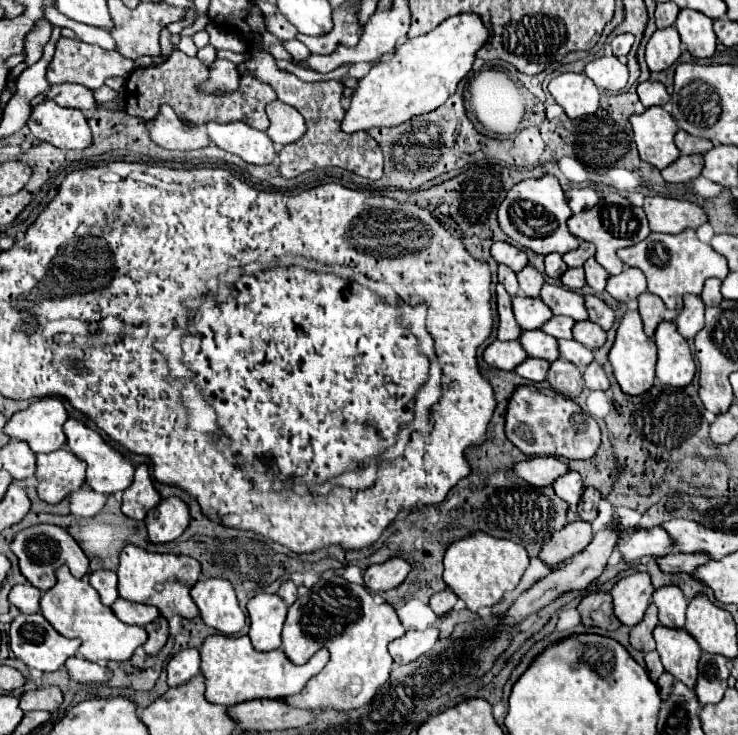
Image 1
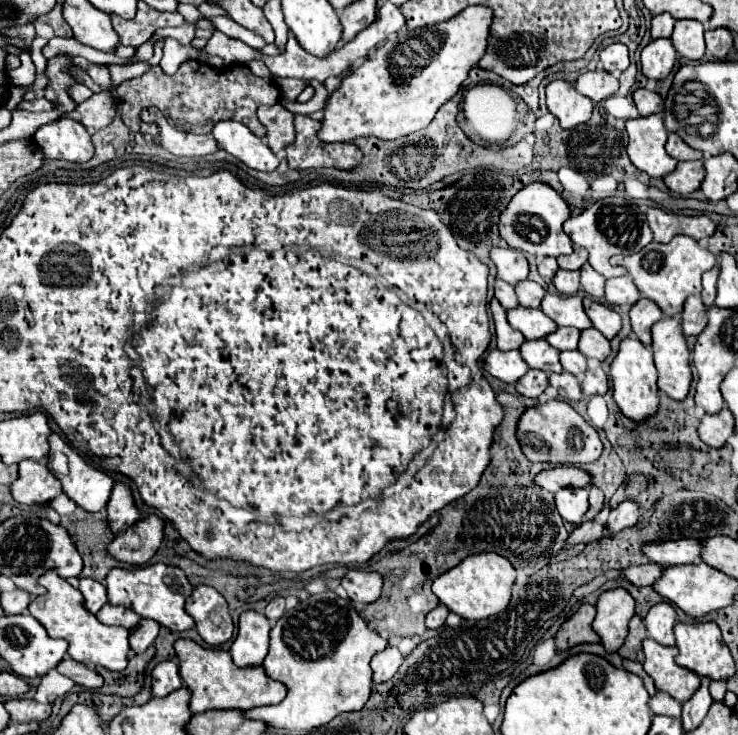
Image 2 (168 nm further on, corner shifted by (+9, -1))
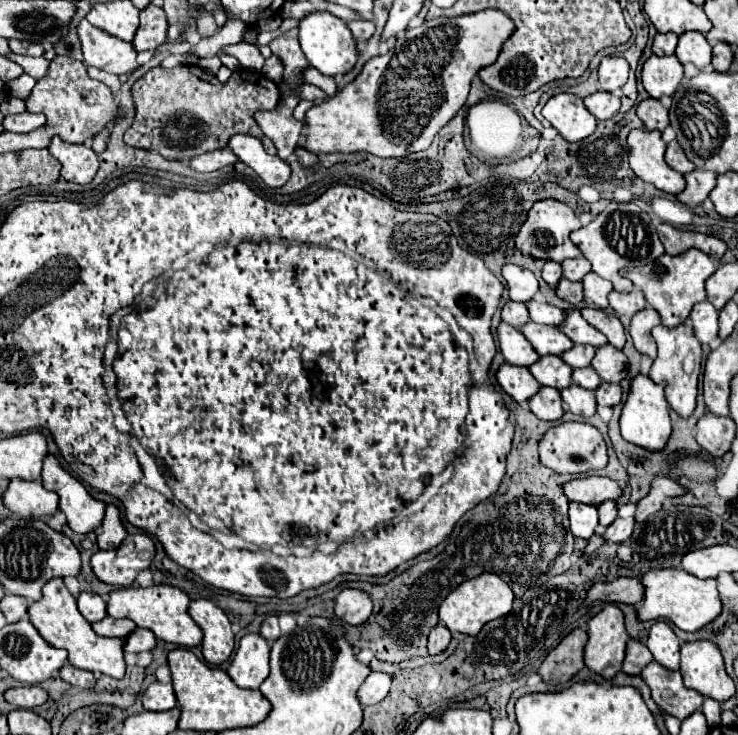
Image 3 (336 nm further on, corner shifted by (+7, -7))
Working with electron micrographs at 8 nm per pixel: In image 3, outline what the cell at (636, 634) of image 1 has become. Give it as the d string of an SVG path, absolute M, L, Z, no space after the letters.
M629 639L625 661L623 661L623 671L629 673L629 675L639 675L643 671L643 667L651 661L653 661L653 655L641 641Z

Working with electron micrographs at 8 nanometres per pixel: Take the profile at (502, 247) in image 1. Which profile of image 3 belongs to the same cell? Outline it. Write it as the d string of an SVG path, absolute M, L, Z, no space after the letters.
M513 263L505 265L503 267L503 279L507 281L509 297L513 301L527 303L539 291L539 283L537 283L535 275L529 269L523 269L519 265L513 265Z

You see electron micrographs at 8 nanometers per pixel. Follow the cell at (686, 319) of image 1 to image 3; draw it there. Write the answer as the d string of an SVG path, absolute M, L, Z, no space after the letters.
M701 301L697 303L693 309L691 309L691 315L689 315L689 321L693 325L693 331L697 335L697 339L703 343L703 345L709 345L717 333L719 333L719 327L717 327L717 309L709 303L709 301Z

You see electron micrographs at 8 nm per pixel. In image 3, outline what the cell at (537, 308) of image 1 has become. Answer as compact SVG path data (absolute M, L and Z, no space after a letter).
M529 321L519 331L525 335L525 339L529 339L529 343L539 355L561 355L573 345L571 339L567 339L567 335L563 335L557 327Z

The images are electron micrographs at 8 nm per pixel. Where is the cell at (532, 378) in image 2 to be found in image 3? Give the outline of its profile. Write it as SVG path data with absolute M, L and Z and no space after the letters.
M541 387L535 393L535 397L527 401L527 405L539 419L545 419L545 421L557 421L563 415L561 395L551 387Z

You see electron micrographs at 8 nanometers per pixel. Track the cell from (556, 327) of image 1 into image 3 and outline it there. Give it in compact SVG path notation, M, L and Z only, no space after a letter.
M575 343L571 347L571 351L565 351L561 357L563 357L565 363L569 363L573 369L577 369L577 367L591 365L593 355L595 355L595 347L591 347L591 345L577 345Z

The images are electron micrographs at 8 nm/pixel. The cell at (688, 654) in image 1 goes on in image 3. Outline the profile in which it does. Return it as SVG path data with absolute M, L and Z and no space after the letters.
M651 663L645 667L641 677L651 687L651 695L657 707L673 717L685 719L693 711L699 711L703 705L705 697L697 691L687 689L679 671L671 671L659 663Z

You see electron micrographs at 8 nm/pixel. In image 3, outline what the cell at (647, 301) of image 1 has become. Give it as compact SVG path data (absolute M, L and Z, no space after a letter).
M645 307L643 311L635 313L631 319L631 337L633 337L635 349L639 353L649 355L651 359L657 357L657 345L655 345L655 339L651 337L651 329L659 323L661 323L661 317L653 307Z

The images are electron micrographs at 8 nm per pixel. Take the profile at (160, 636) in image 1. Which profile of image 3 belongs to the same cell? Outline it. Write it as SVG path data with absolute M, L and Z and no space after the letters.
M135 629L127 639L125 639L125 651L127 653L141 653L141 651L151 651L157 645L157 637L149 629Z

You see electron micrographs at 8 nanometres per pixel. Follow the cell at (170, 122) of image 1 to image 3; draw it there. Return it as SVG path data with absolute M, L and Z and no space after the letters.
M225 147L225 149L219 149L219 151L209 151L209 153L203 153L203 155L197 155L197 157L191 157L189 159L189 165L195 169L195 171L215 171L215 169L221 169L225 165L231 165L235 163L237 157L231 155L231 151Z

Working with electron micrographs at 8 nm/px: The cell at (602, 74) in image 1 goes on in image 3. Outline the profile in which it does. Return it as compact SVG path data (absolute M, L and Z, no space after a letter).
M609 91L591 93L583 101L585 101L585 107L601 121L611 119L619 111L619 97L615 93L609 93Z

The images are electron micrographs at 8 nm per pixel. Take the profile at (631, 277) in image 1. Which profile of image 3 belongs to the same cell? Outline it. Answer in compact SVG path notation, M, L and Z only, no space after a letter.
M633 289L629 293L619 293L619 291L611 291L609 293L609 305L617 315L627 315L633 317L637 311L647 307L647 301L643 297L643 293L639 289Z

